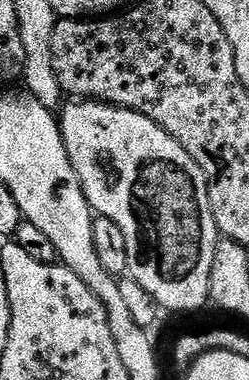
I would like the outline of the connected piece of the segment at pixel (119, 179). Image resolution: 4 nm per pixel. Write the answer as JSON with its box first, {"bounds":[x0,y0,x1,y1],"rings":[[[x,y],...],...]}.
{"bounds":[60,100,220,311],"rings":[[[70,100],[61,107],[60,125],[62,139],[68,152],[68,160],[72,160],[72,168],[76,168],[76,176],[82,181],[84,196],[88,200],[91,211],[99,218],[112,220],[124,232],[124,240],[128,244],[128,274],[140,287],[152,296],[163,311],[166,310],[198,310],[210,302],[210,277],[212,276],[212,259],[216,256],[216,244],[220,241],[218,225],[212,216],[210,203],[210,181],[204,176],[200,164],[184,152],[184,148],[160,124],[156,124],[148,116],[123,106],[111,106],[108,102],[93,100]]]}

